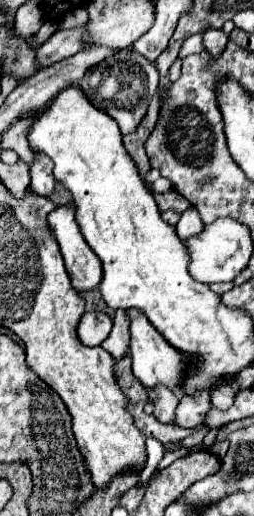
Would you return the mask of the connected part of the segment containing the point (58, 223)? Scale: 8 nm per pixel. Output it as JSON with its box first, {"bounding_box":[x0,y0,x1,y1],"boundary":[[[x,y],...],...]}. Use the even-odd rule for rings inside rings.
{"bounding_box":[47,207,103,293],"boundary":[[[55,207],[47,221],[51,221],[49,227],[61,247],[73,289],[79,293],[95,289],[103,279],[103,265],[97,255],[89,251],[85,239],[81,239],[81,231],[77,231],[77,221],[73,219],[73,207]]]}

